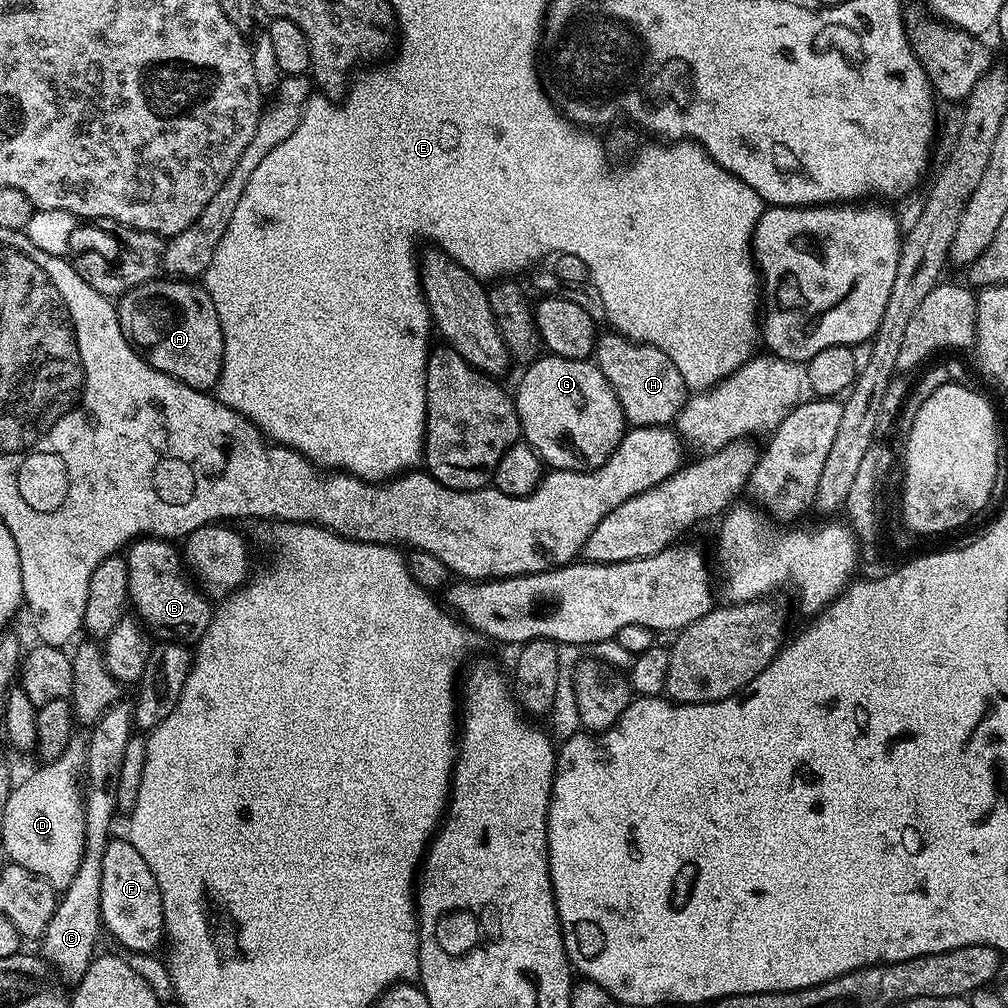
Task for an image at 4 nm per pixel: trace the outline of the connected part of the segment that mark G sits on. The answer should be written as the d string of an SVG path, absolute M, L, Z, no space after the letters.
M551 354L541 355L539 358L531 361L525 368L528 369L521 374L520 385L517 386L516 392L514 388L514 399L516 402L516 409L518 410L520 431L523 439L539 454L541 461L543 461L549 469L562 472L589 472L591 468L602 466L602 462L606 462L606 458L610 458L610 454L614 454L618 442L623 438L626 431L624 411L618 402L618 394L614 394L610 382L606 382L606 374L602 374L600 367L591 359L575 360L574 358L562 358L561 356L553 356Z

